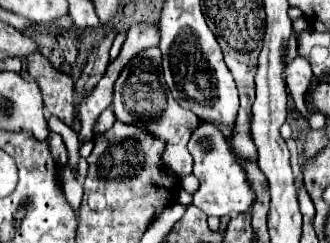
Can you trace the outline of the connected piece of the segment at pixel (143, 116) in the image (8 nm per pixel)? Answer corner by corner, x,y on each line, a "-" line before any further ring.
152,46
136,54
120,72
114,86
114,102
112,108
120,122
132,122
134,126
148,126
152,134
168,140
168,150
164,152
164,164
172,168
178,176
186,176
192,172
192,156
186,148
194,128
200,124
200,118
190,110
182,108
170,94
164,74
162,74
162,56
160,48

